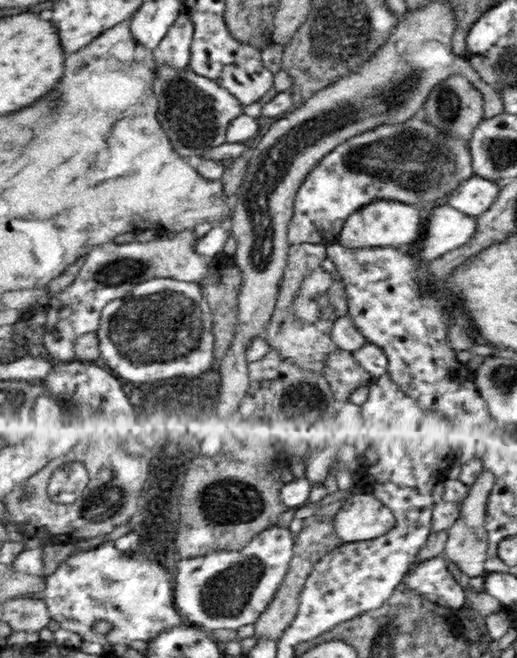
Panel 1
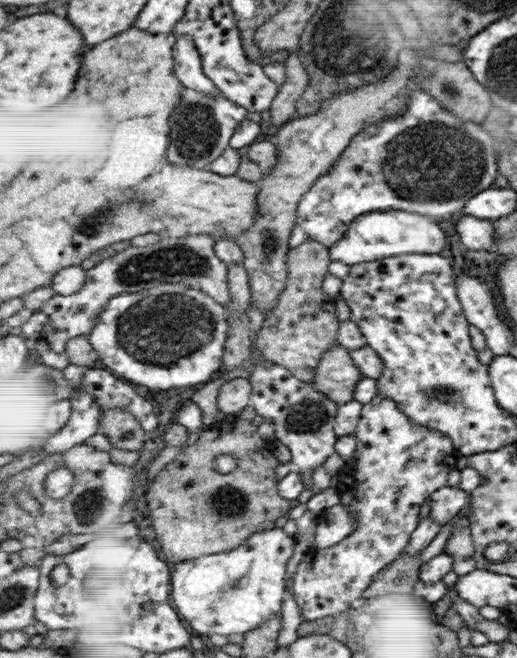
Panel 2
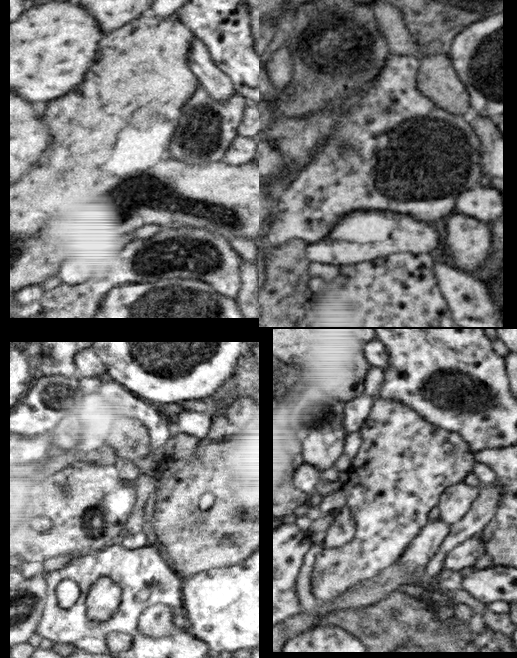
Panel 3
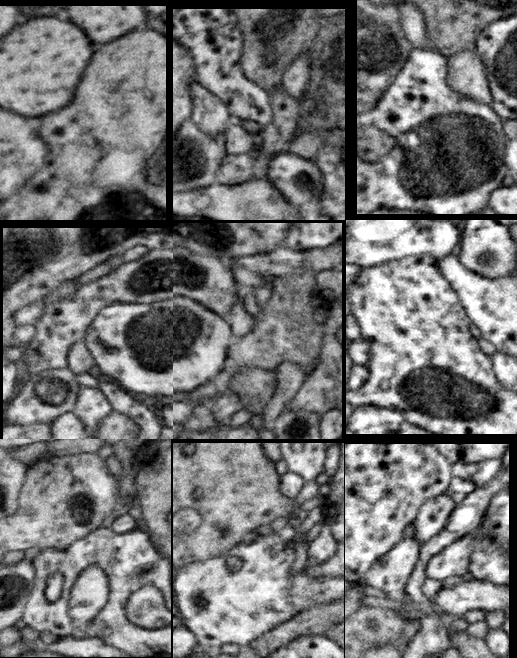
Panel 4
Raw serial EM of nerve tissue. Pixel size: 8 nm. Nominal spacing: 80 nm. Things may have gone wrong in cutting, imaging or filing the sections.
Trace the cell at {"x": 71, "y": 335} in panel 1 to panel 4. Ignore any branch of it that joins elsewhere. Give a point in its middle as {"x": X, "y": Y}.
{"x": 161, "y": 275}

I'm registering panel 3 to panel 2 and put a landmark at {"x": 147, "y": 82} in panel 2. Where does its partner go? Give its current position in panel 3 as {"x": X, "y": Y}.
{"x": 156, "y": 71}

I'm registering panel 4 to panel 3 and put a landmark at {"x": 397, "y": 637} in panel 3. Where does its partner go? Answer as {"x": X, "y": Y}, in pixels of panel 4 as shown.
{"x": 374, "y": 648}

